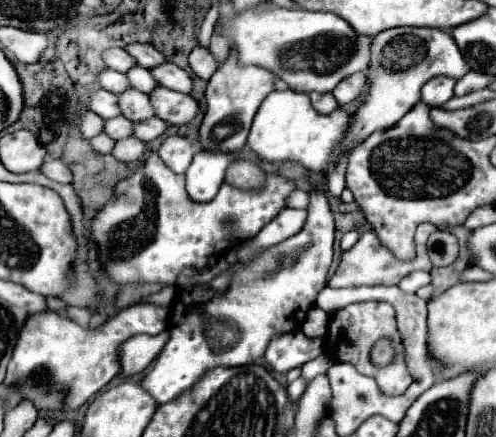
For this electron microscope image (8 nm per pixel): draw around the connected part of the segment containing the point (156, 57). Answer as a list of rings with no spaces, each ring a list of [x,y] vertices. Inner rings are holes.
[[[134,43],[134,45],[128,45],[126,51],[138,61],[138,65],[142,65],[142,67],[146,67],[146,69],[152,69],[152,67],[160,65],[162,61],[166,61],[164,55],[162,55],[158,49],[154,49],[154,45]]]

